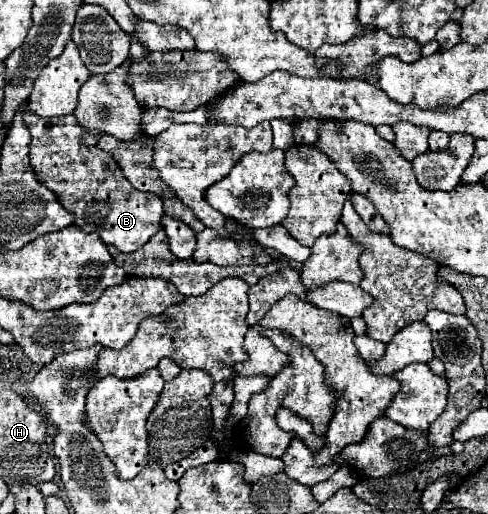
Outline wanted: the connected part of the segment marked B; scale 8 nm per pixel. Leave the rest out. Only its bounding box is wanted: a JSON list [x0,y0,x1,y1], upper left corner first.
[23,110,163,252]

